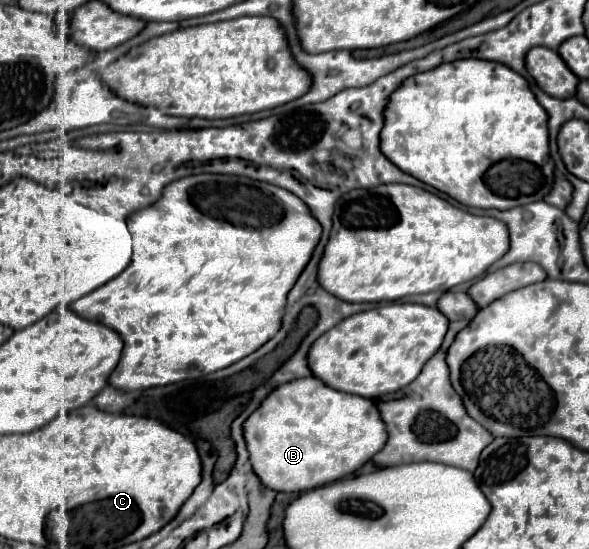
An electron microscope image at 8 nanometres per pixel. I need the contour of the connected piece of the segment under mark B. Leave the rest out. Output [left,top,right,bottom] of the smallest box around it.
[242,376,388,492]

